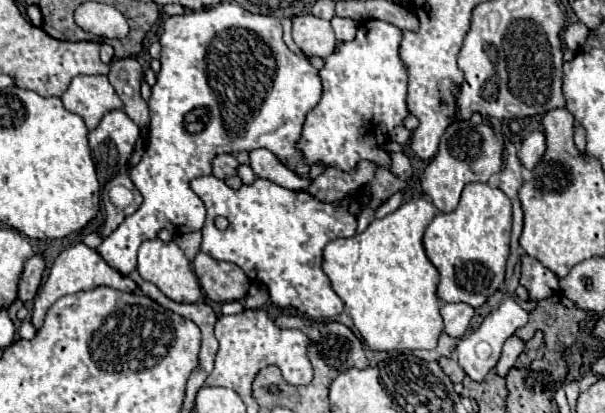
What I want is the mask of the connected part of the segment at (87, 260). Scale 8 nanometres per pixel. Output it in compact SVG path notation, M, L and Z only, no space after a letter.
M78 242L70 248L66 248L56 260L54 260L54 266L48 274L48 280L46 284L40 288L40 292L36 294L34 298L34 306L32 306L32 316L30 316L30 322L36 330L42 328L42 322L44 322L44 316L48 312L48 308L62 296L68 296L68 294L76 294L80 290L92 290L92 288L98 288L98 286L108 286L108 288L114 288L114 290L120 290L120 292L134 292L136 290L136 284L120 274L118 270L110 268L104 258L94 250L94 248L88 248L84 242Z

